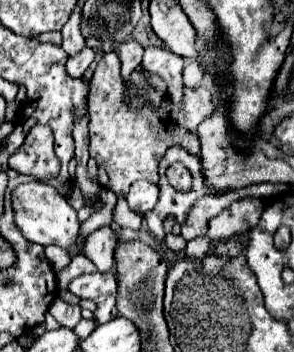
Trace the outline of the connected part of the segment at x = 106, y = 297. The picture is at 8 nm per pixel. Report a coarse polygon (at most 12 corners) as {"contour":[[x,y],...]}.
{"contour":[[112,273],[76,277],[68,291],[96,303],[94,321],[106,323],[116,311]]}

